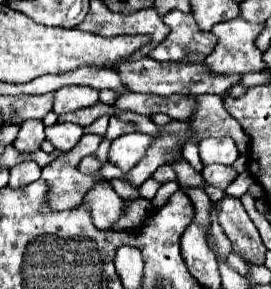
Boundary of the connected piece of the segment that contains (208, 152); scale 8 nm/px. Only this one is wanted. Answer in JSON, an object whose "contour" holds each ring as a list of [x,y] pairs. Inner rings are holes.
{"contour":[[[228,136],[224,138],[208,138],[208,140],[202,140],[200,144],[200,158],[202,158],[202,164],[208,166],[208,164],[226,164],[226,166],[232,166],[236,162],[236,158],[240,156],[234,140],[230,140]]]}

